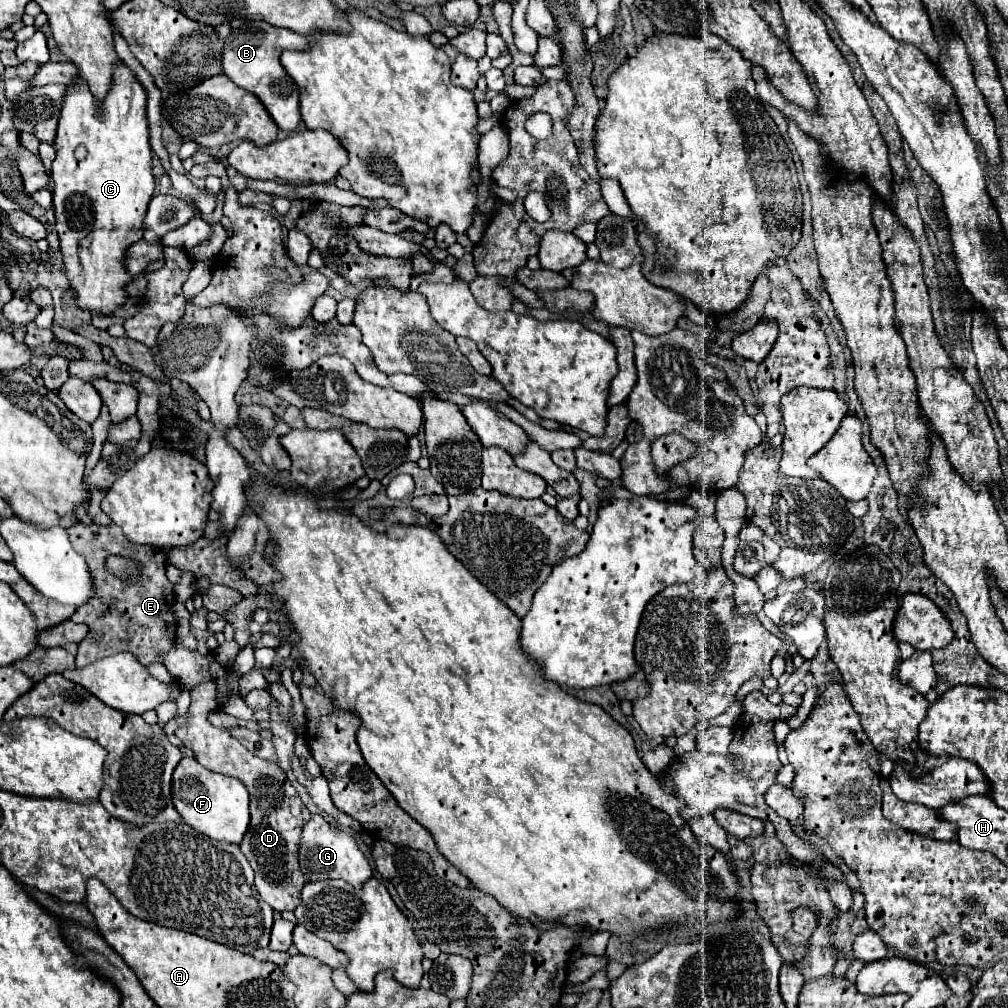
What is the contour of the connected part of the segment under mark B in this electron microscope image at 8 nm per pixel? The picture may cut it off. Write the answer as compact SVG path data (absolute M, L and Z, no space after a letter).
M247 21L245 25L233 29L225 39L223 57L221 57L223 73L235 85L253 93L265 105L277 127L283 131L293 131L299 125L301 111L299 111L299 89L295 87L295 81L287 75L287 71L279 63L279 55L285 49L297 51L305 47L305 43L307 37L281 27L273 27L265 21Z

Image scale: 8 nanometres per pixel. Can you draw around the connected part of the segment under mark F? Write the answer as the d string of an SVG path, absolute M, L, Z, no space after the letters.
M183 757L173 773L173 805L187 825L203 835L239 845L249 827L249 791L247 787L229 775L213 773L205 769L195 757Z

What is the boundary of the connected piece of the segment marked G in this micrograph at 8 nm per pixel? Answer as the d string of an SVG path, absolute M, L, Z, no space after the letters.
M313 815L311 821L303 827L301 835L301 851L299 851L299 865L301 873L305 875L307 883L325 881L325 879L343 879L349 885L361 889L367 879L371 879L371 867L367 857L359 851L353 837L345 835L331 823L327 823L321 815Z

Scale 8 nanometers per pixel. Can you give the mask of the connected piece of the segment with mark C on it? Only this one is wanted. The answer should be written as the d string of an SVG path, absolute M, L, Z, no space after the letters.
M121 59L113 67L113 83L103 101L97 101L85 81L77 77L63 97L61 117L57 125L55 151L57 157L51 167L51 179L55 183L53 209L57 217L57 233L61 241L65 271L71 281L77 305L97 313L111 313L125 301L125 285L131 281L121 271L121 251L129 243L143 239L143 217L155 191L155 179L151 175L151 145L147 125L147 91L139 83L135 71Z

